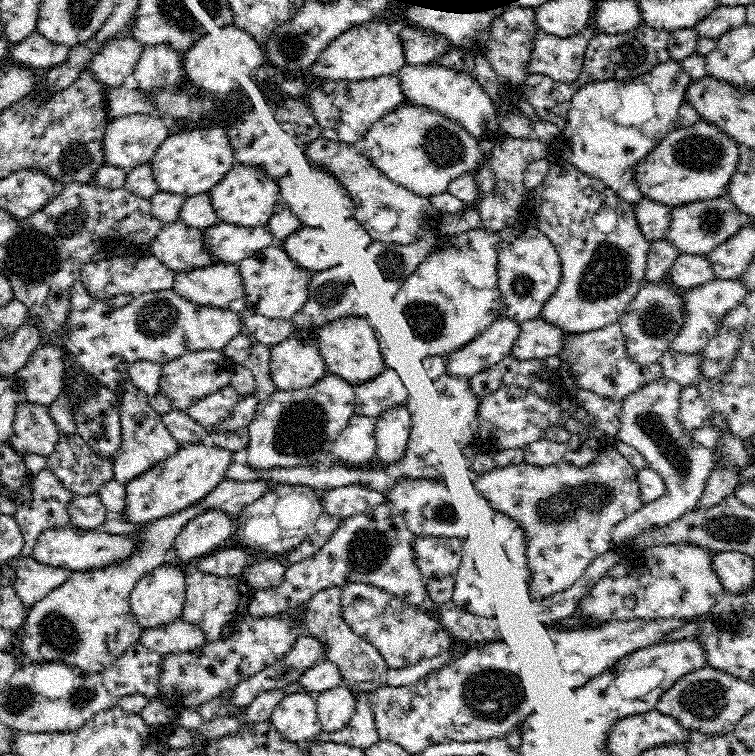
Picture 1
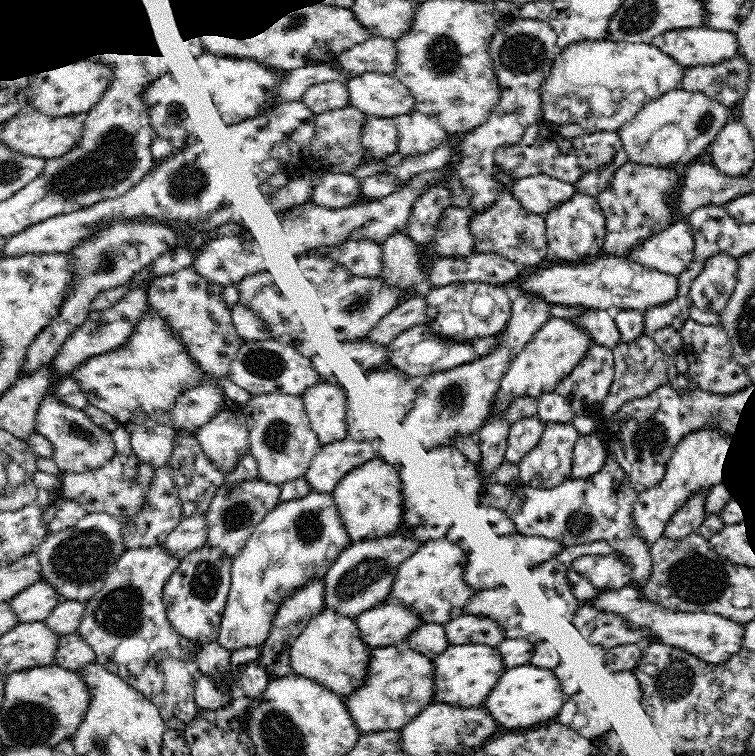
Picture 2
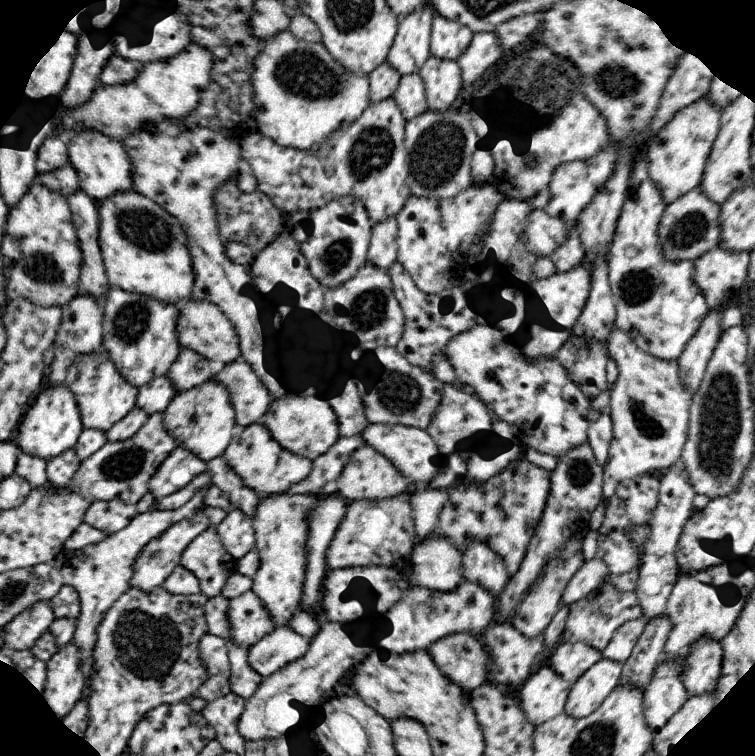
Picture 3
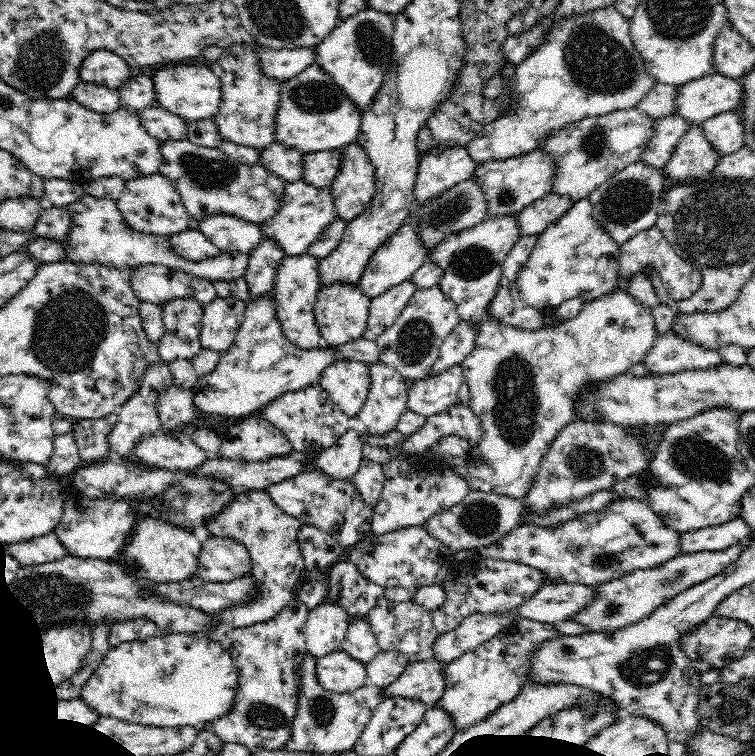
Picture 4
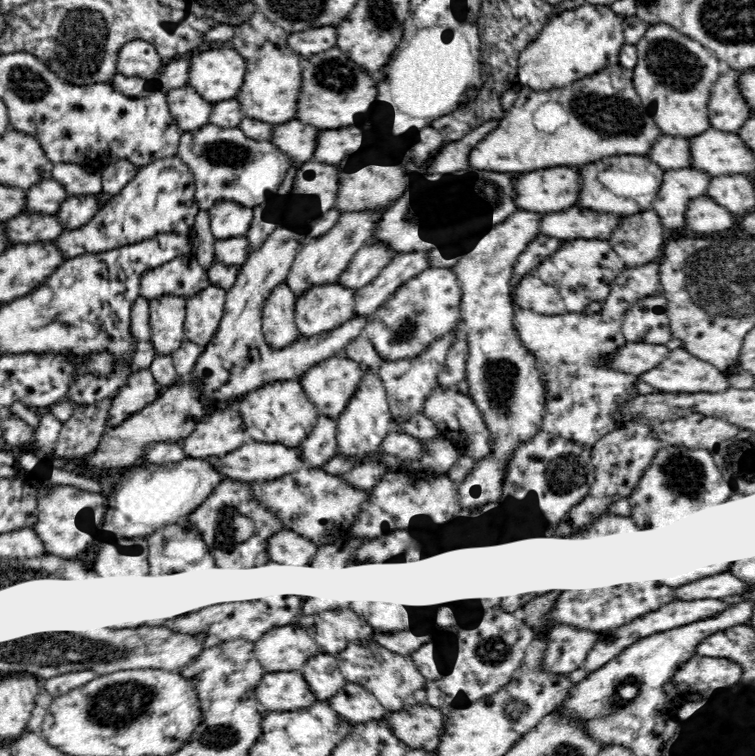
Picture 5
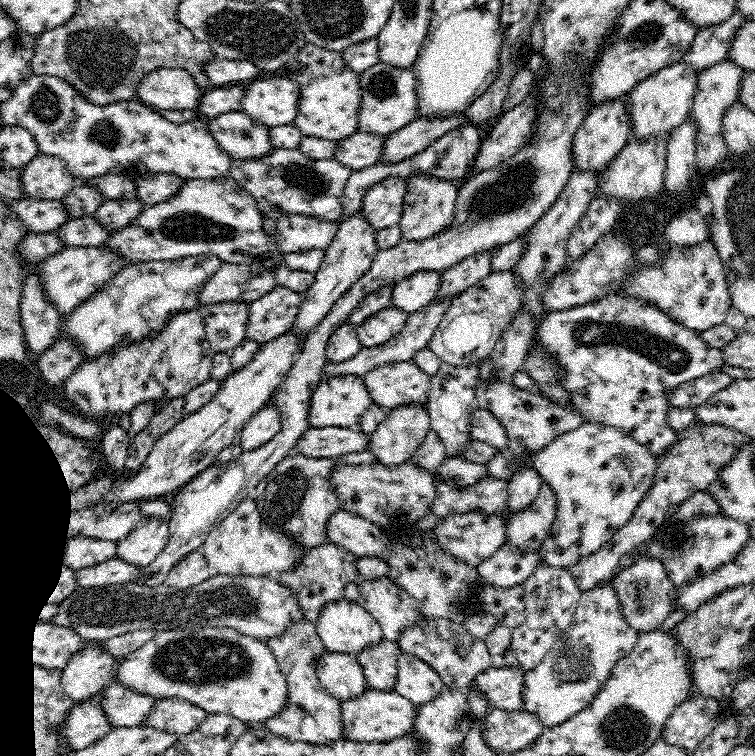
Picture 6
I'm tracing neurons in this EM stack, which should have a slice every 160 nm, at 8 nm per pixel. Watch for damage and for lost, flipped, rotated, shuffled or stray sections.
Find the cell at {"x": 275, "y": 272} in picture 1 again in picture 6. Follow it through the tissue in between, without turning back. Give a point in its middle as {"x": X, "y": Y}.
{"x": 382, "y": 206}

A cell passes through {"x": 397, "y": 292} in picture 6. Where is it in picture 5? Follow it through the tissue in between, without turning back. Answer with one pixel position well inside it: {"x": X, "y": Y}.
{"x": 373, "y": 258}

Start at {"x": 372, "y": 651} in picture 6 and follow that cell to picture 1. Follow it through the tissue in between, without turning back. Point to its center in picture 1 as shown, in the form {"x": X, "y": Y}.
{"x": 335, "y": 708}

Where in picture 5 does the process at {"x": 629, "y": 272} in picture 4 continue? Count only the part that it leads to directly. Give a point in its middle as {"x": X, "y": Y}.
{"x": 583, "y": 398}

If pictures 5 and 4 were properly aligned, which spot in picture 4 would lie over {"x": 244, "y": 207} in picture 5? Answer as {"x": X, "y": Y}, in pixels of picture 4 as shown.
{"x": 252, "y": 222}

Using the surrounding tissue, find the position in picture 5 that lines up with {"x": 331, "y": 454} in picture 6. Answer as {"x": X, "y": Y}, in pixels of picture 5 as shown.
{"x": 285, "y": 471}

